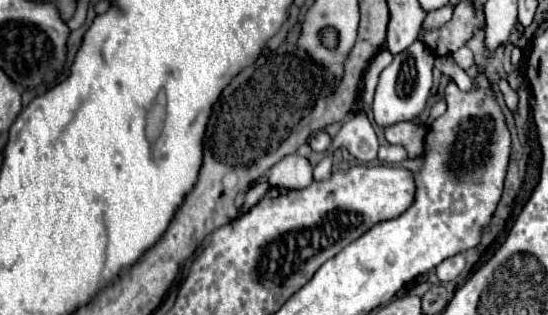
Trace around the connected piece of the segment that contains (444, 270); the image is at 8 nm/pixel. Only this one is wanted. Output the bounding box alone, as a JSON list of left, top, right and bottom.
[436,253,466,283]

